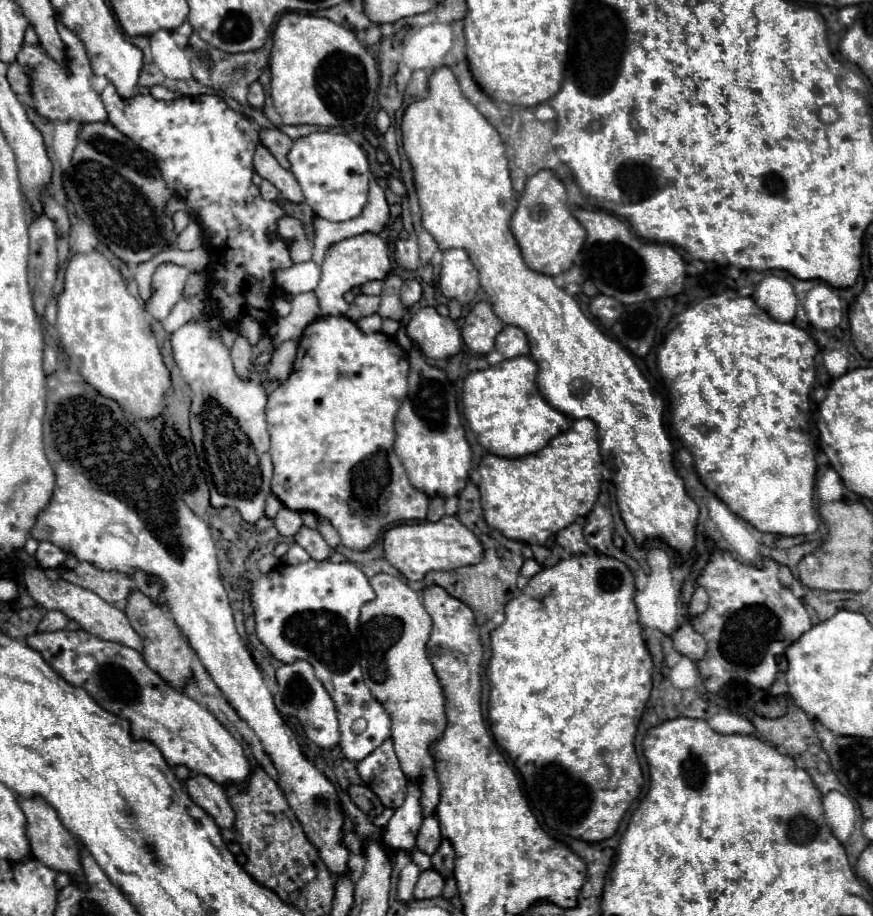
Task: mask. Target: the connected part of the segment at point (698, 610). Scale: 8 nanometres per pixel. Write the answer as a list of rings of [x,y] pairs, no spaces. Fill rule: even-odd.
[[[694,587],[694,595],[692,595],[692,601],[688,605],[690,615],[698,617],[698,615],[702,615],[706,611],[706,607],[708,607],[708,595],[706,595],[706,591],[702,587]]]

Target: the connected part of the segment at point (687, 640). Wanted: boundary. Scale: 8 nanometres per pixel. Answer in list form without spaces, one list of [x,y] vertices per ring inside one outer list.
[[[690,619],[684,621],[674,633],[672,633],[672,643],[674,649],[686,657],[690,657],[692,661],[698,661],[704,657],[706,653],[706,641],[704,637],[692,627]]]

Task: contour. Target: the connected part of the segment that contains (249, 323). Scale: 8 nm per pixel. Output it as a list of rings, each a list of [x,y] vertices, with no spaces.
[[[243,317],[239,324],[239,330],[248,339],[251,346],[255,346],[262,335],[260,323],[252,319],[252,317]]]

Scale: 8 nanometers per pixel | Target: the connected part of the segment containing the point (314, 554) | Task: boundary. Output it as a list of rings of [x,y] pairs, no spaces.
[[[306,525],[300,527],[300,531],[294,535],[294,541],[302,545],[310,553],[312,559],[328,559],[332,553],[332,547],[326,545],[322,535],[316,529],[310,529]]]

